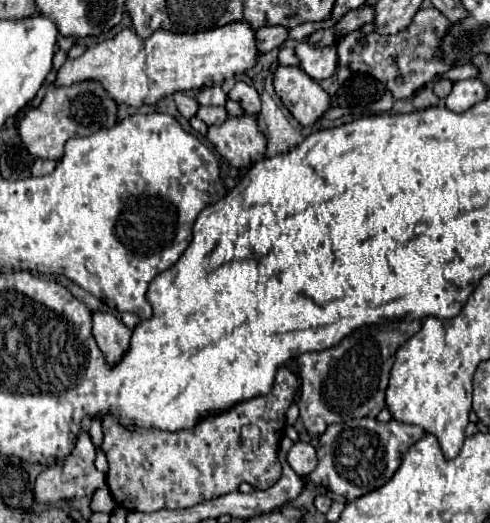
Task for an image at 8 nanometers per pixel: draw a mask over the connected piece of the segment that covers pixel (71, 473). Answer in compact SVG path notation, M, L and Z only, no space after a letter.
M80 433L74 451L66 457L62 465L44 467L44 471L38 475L34 485L34 501L36 503L56 503L60 499L80 499L86 495L92 495L96 489L106 487L106 475L94 467L96 447L90 441L88 433Z

